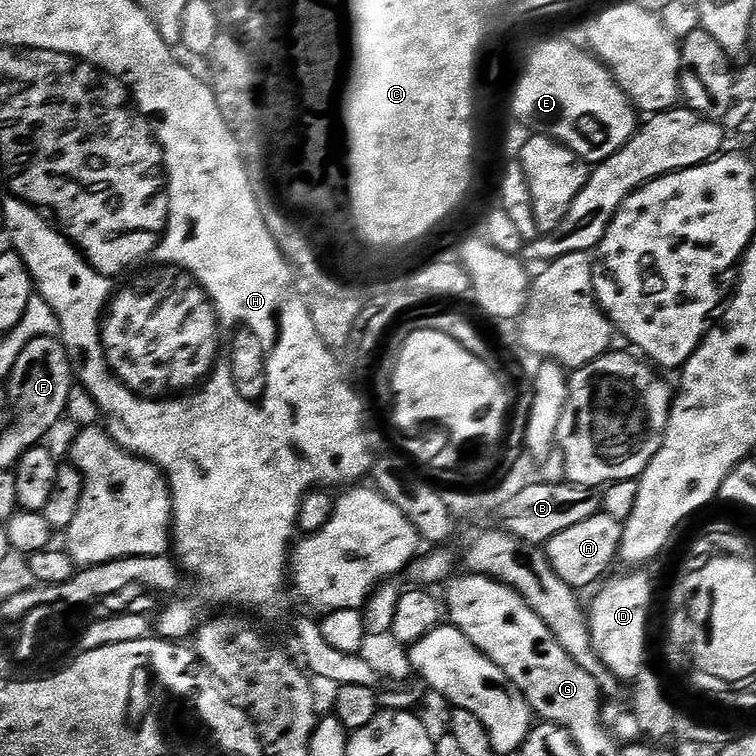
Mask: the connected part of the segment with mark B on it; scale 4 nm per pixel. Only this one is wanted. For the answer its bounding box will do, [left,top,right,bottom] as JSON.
[498,482,602,546]

